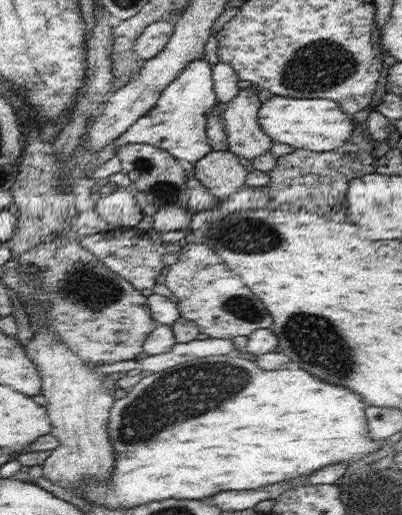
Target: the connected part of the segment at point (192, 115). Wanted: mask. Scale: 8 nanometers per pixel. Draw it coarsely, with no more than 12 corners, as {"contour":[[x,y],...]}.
{"contour":[[190,61],[115,140],[186,166],[212,149],[213,65]]}

